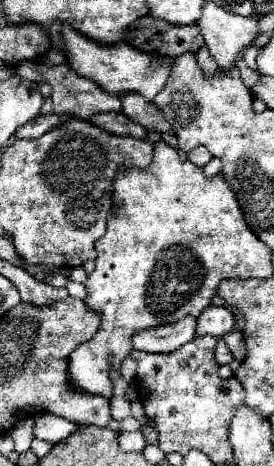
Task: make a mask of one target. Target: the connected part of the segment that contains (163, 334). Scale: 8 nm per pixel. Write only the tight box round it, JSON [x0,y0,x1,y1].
[132,317,196,353]

